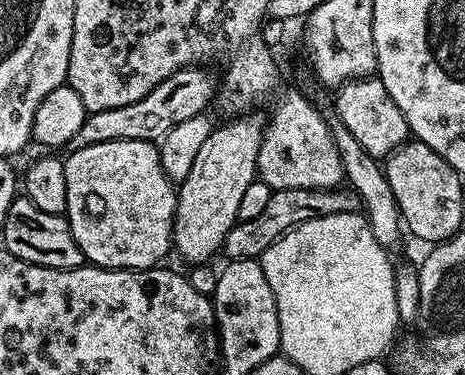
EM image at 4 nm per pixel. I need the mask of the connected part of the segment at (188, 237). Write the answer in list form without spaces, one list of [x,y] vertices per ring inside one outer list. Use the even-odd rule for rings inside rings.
[[[237,118],[234,124],[225,124],[209,135],[209,140],[203,142],[203,150],[195,157],[195,166],[191,166],[191,174],[183,181],[183,186],[177,188],[177,213],[173,216],[175,235],[172,247],[190,265],[203,264],[212,261],[216,252],[222,251],[228,232],[233,228],[239,214],[239,202],[257,176],[257,155],[261,149],[262,125],[249,118]]]

